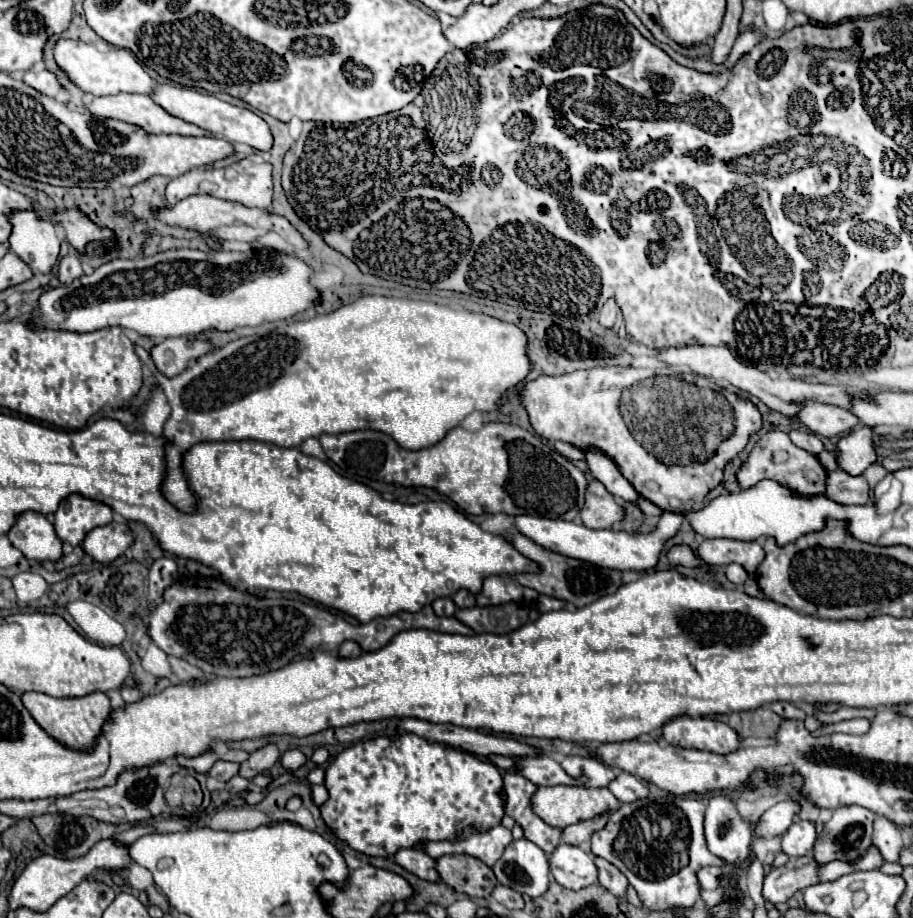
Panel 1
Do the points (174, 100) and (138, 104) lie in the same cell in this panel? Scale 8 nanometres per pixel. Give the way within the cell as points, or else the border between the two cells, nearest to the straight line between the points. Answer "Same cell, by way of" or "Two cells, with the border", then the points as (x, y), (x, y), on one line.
Two cells, with the border (150, 96), (156, 105), (160, 105), (160, 107), (164, 108), (164, 111), (168, 112), (168, 115), (182, 119), (182, 121), (202, 129)

